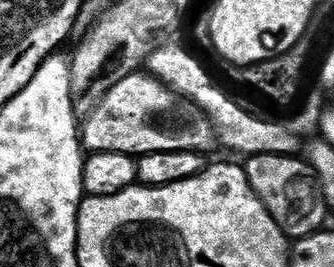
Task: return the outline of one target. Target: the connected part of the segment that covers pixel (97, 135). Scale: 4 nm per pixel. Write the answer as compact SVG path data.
M137 71L114 83L110 92L97 104L97 109L83 124L83 144L90 153L122 152L124 156L140 158L148 152L200 152L209 154L215 144L215 125L208 114L188 96L182 96L152 74Z

